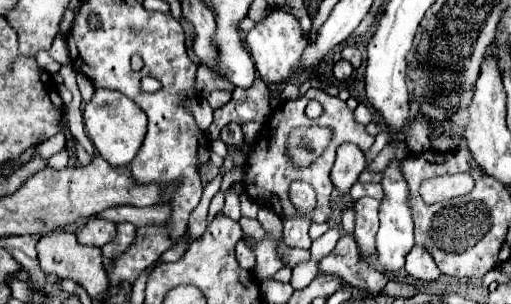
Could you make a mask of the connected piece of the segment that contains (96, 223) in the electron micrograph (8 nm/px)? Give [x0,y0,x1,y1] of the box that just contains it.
[77,216,117,248]

